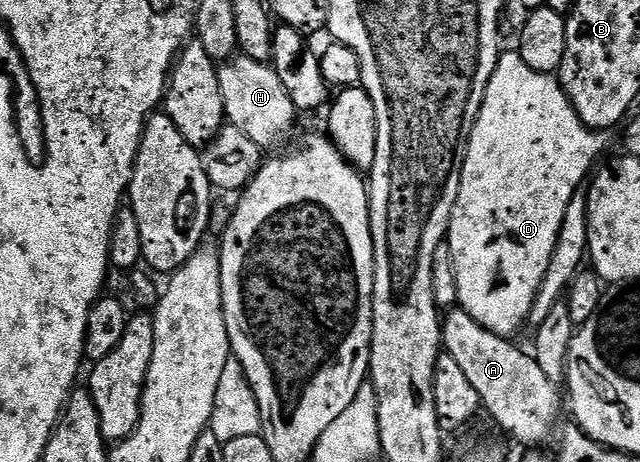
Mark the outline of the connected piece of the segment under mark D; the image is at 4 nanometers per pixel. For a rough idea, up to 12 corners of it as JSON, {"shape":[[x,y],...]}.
{"shape":[[501,54],[446,236],[459,306],[529,322],[608,143]]}

